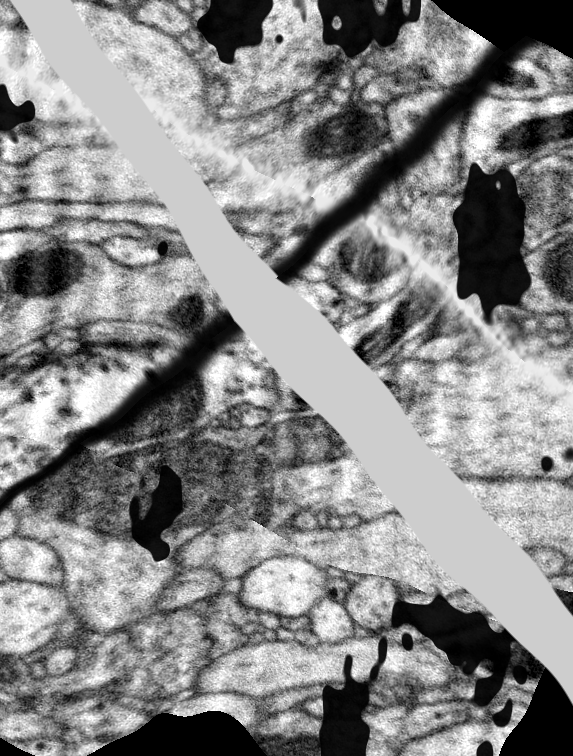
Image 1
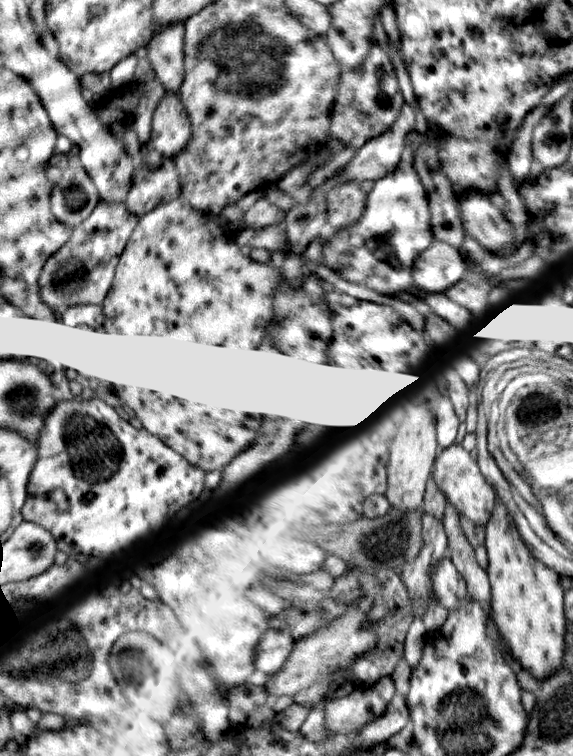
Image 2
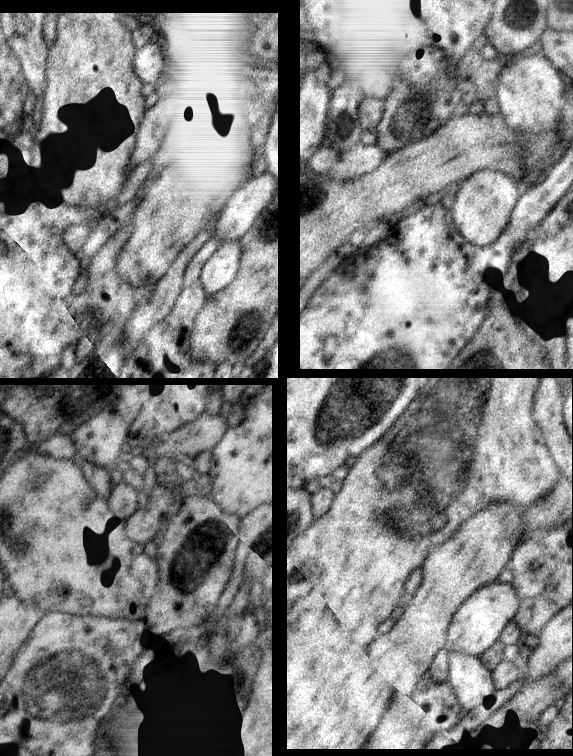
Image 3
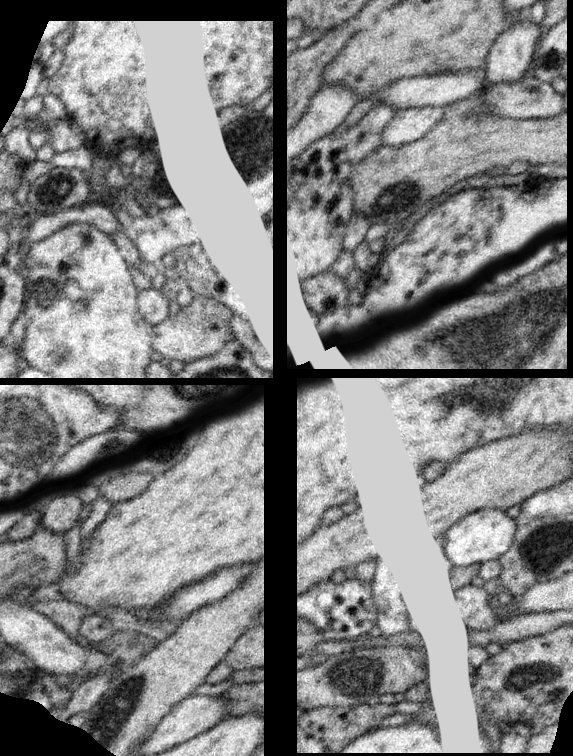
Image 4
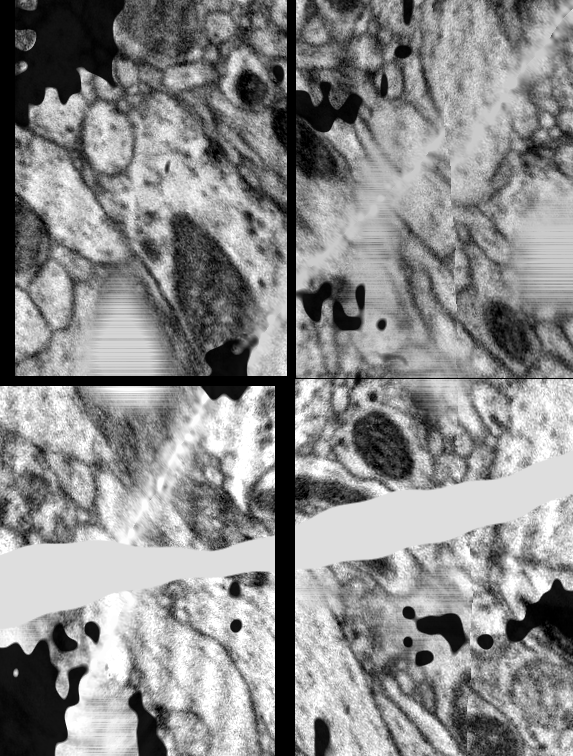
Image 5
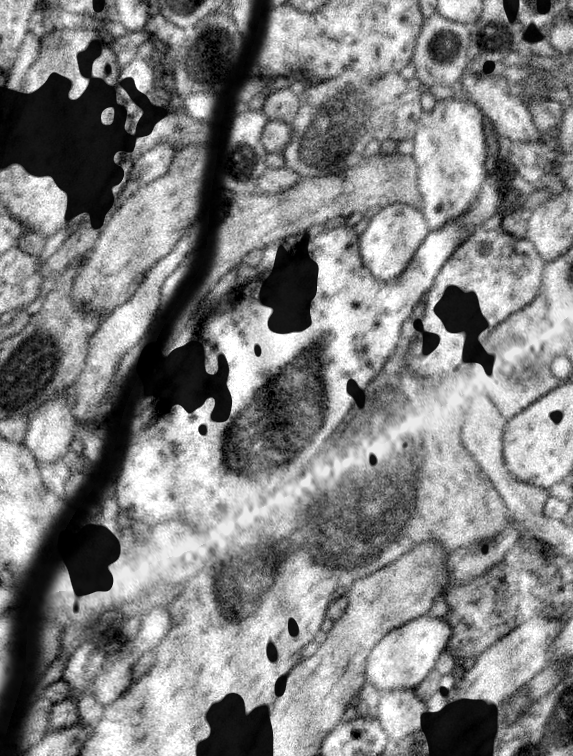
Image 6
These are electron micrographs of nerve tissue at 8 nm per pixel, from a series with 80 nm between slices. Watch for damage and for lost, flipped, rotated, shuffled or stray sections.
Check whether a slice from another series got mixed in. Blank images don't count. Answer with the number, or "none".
2

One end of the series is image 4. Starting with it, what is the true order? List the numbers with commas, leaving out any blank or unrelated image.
4, 3, 6, 1, 5

